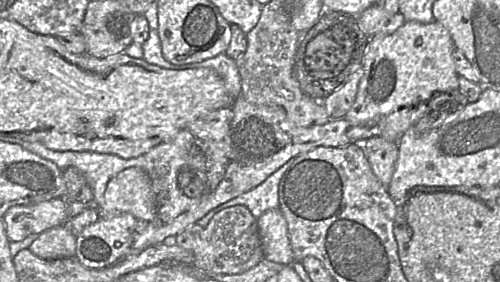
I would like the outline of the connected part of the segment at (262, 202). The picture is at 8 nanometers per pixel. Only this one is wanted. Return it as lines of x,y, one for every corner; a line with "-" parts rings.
294,159
288,160
263,183
252,190
214,208
196,223
202,227
205,227
217,212
238,205
246,206
257,219
267,210
279,209
279,183
282,176
292,165
293,161

